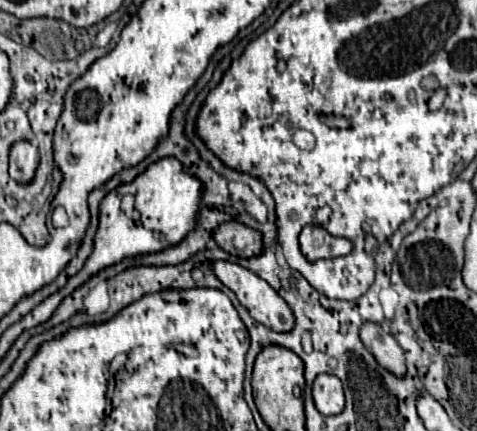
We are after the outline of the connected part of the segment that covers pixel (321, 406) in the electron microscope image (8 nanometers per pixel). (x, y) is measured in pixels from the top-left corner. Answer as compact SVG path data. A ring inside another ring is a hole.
M328 373L318 375L312 385L312 395L314 395L316 409L322 415L336 415L344 409L342 383L334 375L328 375Z

